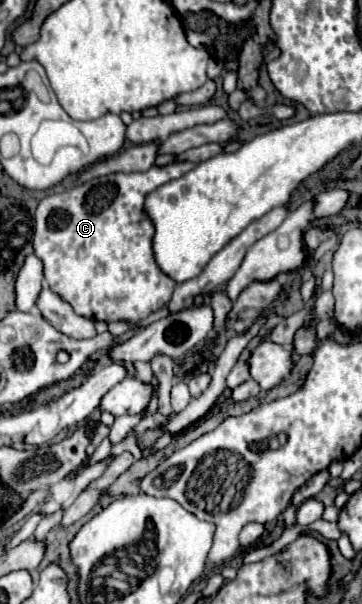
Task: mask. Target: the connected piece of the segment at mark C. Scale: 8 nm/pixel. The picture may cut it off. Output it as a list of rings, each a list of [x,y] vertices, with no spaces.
[[[172,162],[168,166],[152,166],[148,172],[132,174],[108,174],[92,178],[84,184],[78,184],[66,192],[48,194],[40,200],[36,208],[36,226],[34,226],[34,254],[44,264],[44,280],[48,286],[64,298],[76,314],[90,320],[118,322],[124,320],[130,324],[130,330],[136,330],[136,322],[144,320],[152,312],[168,306],[168,300],[174,292],[174,280],[160,272],[152,254],[152,222],[144,216],[146,194],[166,184],[168,180],[180,178],[182,174],[196,168],[194,162]]]

